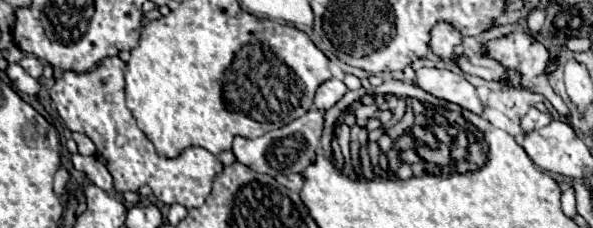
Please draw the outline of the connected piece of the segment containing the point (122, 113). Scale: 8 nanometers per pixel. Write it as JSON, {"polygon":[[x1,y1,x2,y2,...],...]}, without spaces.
{"polygon":[[119,57,101,61,89,75,77,75,73,71,63,73,51,89,51,99,55,101,65,125,71,131,85,133,95,143,97,155,103,155,117,193,137,191,141,185,149,185,161,203,179,203,187,209,201,207,211,191,213,179,223,171,219,159,201,147,189,147,177,159,157,157,153,145,145,139,129,113,125,95,125,63]]}

